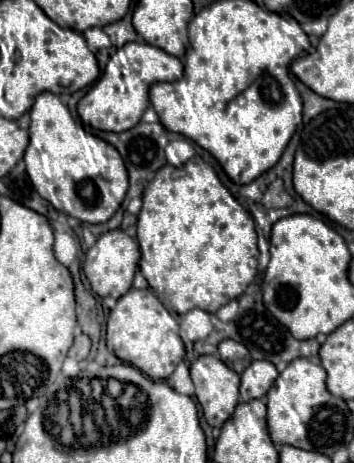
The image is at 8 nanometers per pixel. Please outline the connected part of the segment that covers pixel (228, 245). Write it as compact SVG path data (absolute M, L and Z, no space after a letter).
M194 157L190 161L186 161L182 165L184 173L180 173L176 167L172 165L164 165L162 169L158 169L156 177L148 183L146 191L144 191L144 205L142 205L142 211L138 215L138 244L140 246L141 258L139 261L139 268L142 275L148 281L148 284L156 297L160 302L168 309L168 312L174 316L179 324L180 316L188 313L190 309L204 309L208 313L216 313L222 305L226 305L228 301L232 299L238 299L246 287L252 283L252 279L256 277L256 271L258 271L258 237L256 237L256 223L252 219L252 215L234 199L232 193L222 184L218 175L214 173L214 169L204 163L202 157Z

